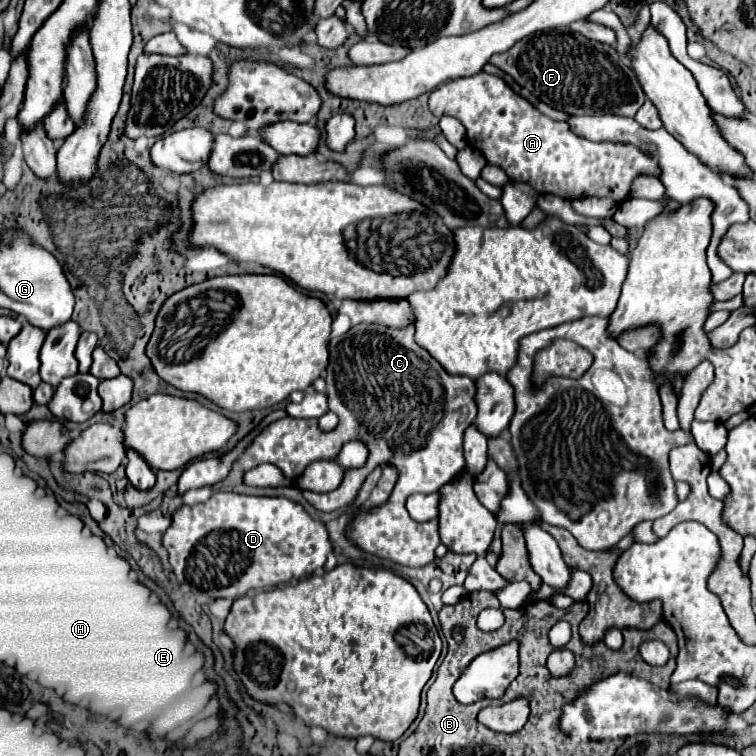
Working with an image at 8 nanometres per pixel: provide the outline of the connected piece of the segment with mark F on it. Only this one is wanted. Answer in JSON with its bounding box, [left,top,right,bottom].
[489,29,645,117]

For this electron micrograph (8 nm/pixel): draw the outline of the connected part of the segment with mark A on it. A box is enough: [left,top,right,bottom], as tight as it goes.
[429,73,661,203]

